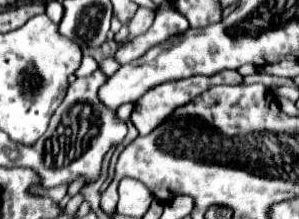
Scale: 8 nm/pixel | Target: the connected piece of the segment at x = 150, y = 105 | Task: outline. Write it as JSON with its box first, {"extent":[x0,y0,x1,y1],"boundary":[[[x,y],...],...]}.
{"extent":[131,71,243,135],"boundary":[[[221,71],[217,75],[211,75],[211,77],[203,77],[203,75],[193,75],[193,77],[187,77],[187,79],[179,79],[179,81],[169,81],[169,83],[161,83],[153,89],[149,89],[149,93],[145,93],[137,103],[135,103],[135,109],[131,113],[131,121],[133,125],[137,127],[139,135],[149,135],[153,129],[157,129],[157,125],[161,125],[177,107],[189,103],[197,91],[205,91],[207,87],[213,87],[213,85],[236,85],[243,81],[241,73],[239,71]]]}

